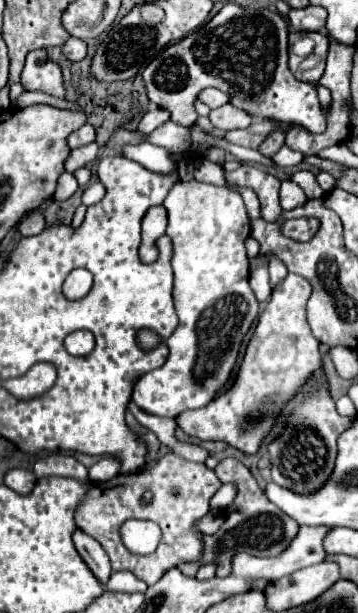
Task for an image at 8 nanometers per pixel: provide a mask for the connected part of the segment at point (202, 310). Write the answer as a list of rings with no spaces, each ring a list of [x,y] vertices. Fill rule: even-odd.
[[[179,180],[179,184],[175,184],[175,188],[171,188],[171,192],[167,194],[163,206],[169,216],[167,236],[171,238],[173,244],[173,256],[171,256],[171,266],[175,274],[173,300],[179,316],[179,326],[171,334],[171,338],[167,338],[167,346],[169,346],[167,362],[161,368],[137,380],[133,388],[133,402],[149,414],[163,416],[163,418],[177,418],[185,410],[203,408],[205,404],[209,404],[217,396],[217,392],[227,384],[229,374],[237,362],[239,346],[259,314],[259,302],[255,300],[247,282],[249,258],[245,254],[243,242],[251,234],[251,226],[241,194],[225,186],[205,184],[197,180],[189,180],[189,182]],[[197,328],[209,330],[209,350],[203,344],[203,334],[201,334],[207,330],[197,330]]]

